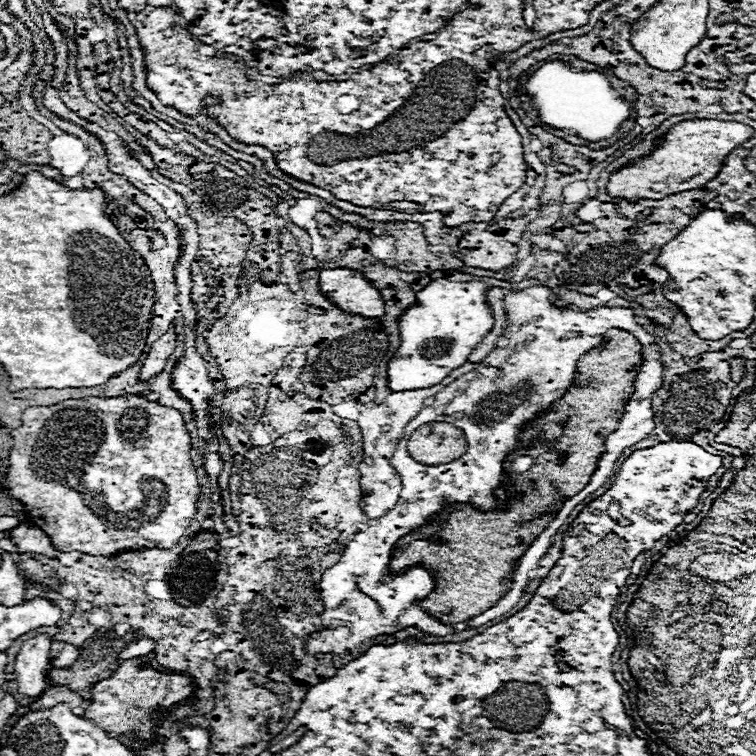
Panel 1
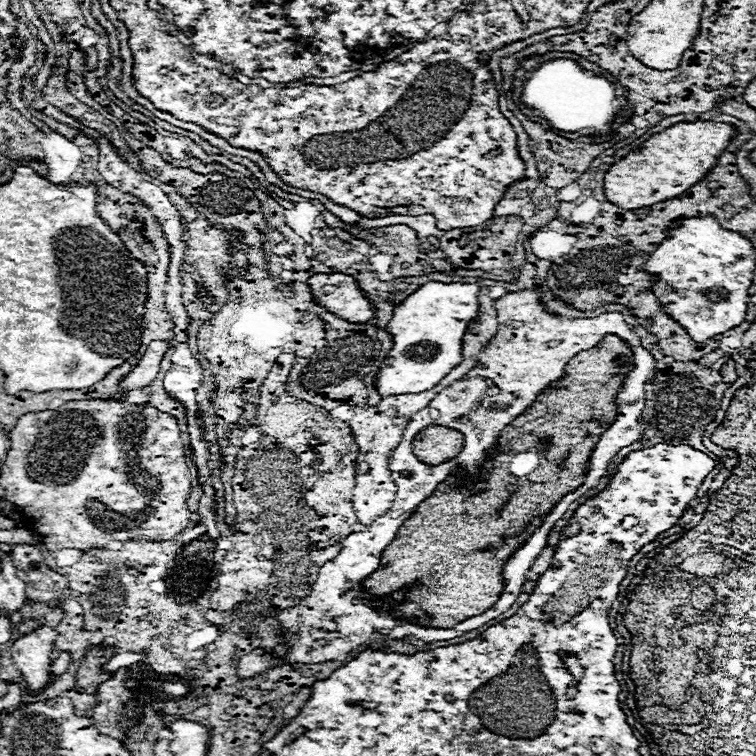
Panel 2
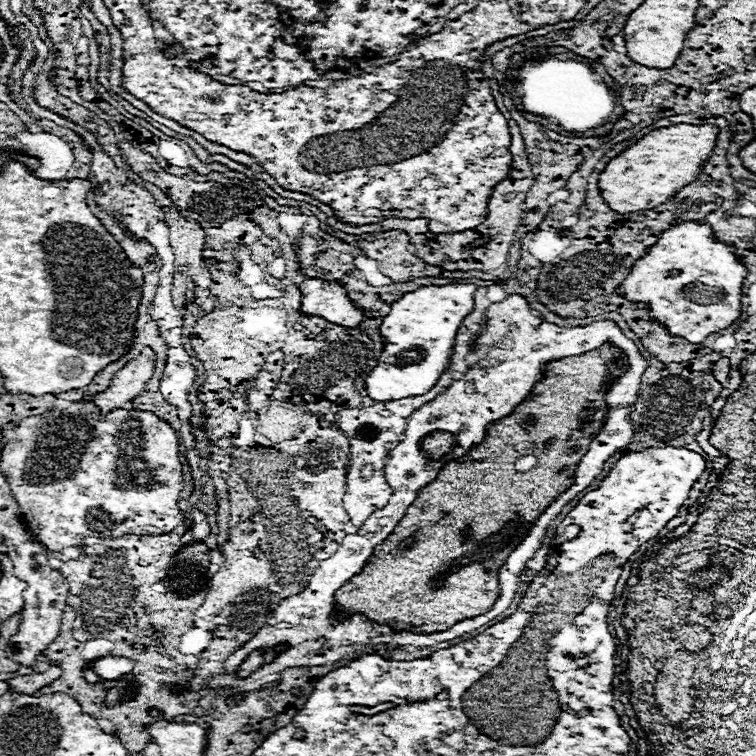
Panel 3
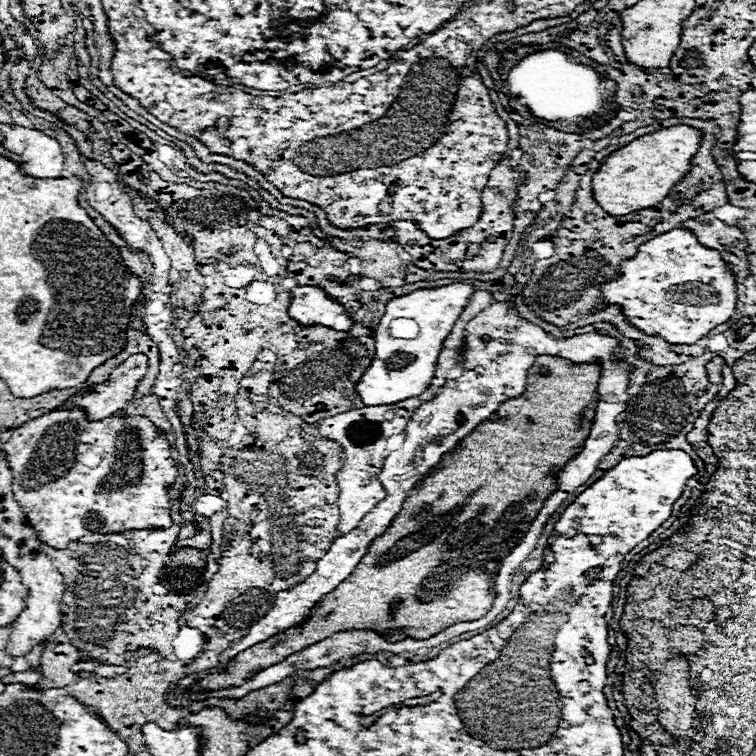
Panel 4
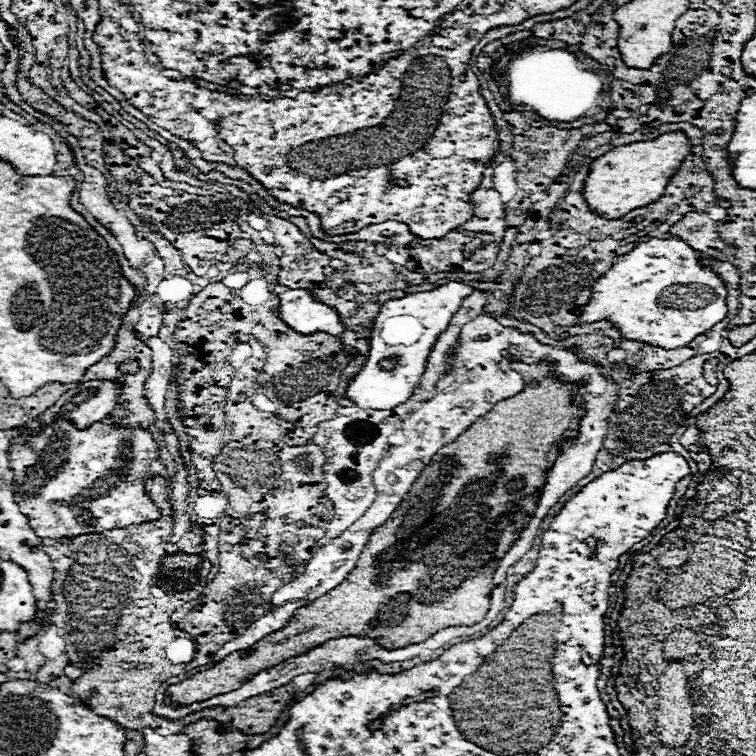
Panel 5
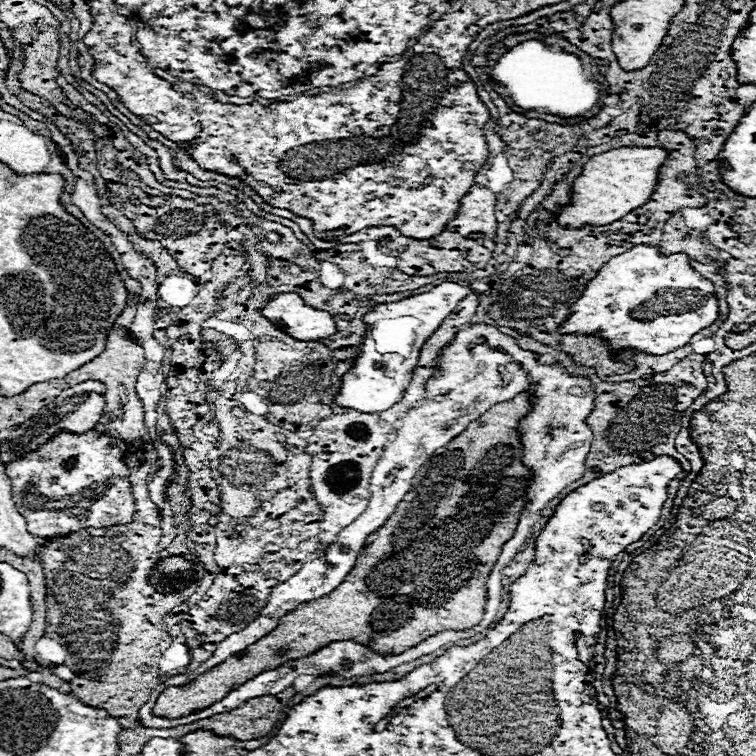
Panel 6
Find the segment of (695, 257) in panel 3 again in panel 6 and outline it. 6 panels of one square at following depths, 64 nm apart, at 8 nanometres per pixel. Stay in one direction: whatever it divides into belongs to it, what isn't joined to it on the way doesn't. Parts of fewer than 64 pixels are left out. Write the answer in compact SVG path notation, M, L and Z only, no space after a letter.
M638 244L628 252L614 256L598 272L598 276L586 284L582 298L572 308L572 316L558 328L558 332L560 334L600 332L604 338L610 340L612 348L638 348L648 354L666 354L688 344L688 340L696 332L708 328L714 320L718 320L720 316L718 298L708 294L716 294L716 288L710 280L700 276L690 266L688 254L676 252L664 256L660 254L660 248L656 244Z

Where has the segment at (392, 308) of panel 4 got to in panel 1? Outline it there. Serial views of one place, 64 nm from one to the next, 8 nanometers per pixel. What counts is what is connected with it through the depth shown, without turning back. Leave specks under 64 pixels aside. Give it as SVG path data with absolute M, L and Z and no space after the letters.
M438 278L418 294L418 304L410 306L400 318L402 344L388 362L392 392L430 388L462 366L474 346L492 330L494 314L486 302L488 286L482 282L452 282Z

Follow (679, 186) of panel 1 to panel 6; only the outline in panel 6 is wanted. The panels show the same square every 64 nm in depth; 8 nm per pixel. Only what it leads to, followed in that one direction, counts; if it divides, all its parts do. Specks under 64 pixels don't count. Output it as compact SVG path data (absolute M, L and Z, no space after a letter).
M624 146L624 148L614 148L610 152L592 156L584 164L582 176L574 182L572 204L562 210L562 214L558 216L558 222L562 226L580 228L584 224L610 224L610 222L624 218L628 212L632 212L634 208L640 208L642 204L646 204L650 200L650 196L654 194L656 184L658 184L658 170L666 162L666 158L668 158L668 150L660 148L660 146Z

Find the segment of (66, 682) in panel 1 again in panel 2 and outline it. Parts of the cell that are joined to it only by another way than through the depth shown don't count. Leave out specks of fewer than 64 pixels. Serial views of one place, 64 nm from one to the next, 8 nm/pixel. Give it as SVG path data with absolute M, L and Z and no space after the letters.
M94 646L94 648L88 648L82 662L80 662L80 668L76 670L76 682L80 686L100 686L102 682L106 682L110 678L110 674L102 672L102 666L116 654L118 650L114 646Z

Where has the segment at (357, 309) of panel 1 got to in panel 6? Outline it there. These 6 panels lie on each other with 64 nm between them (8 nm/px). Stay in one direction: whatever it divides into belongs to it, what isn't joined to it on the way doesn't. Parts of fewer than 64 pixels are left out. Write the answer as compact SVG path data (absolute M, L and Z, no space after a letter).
M296 292L278 294L260 312L296 340L330 338L336 332L336 322L332 314L304 304L302 296Z

